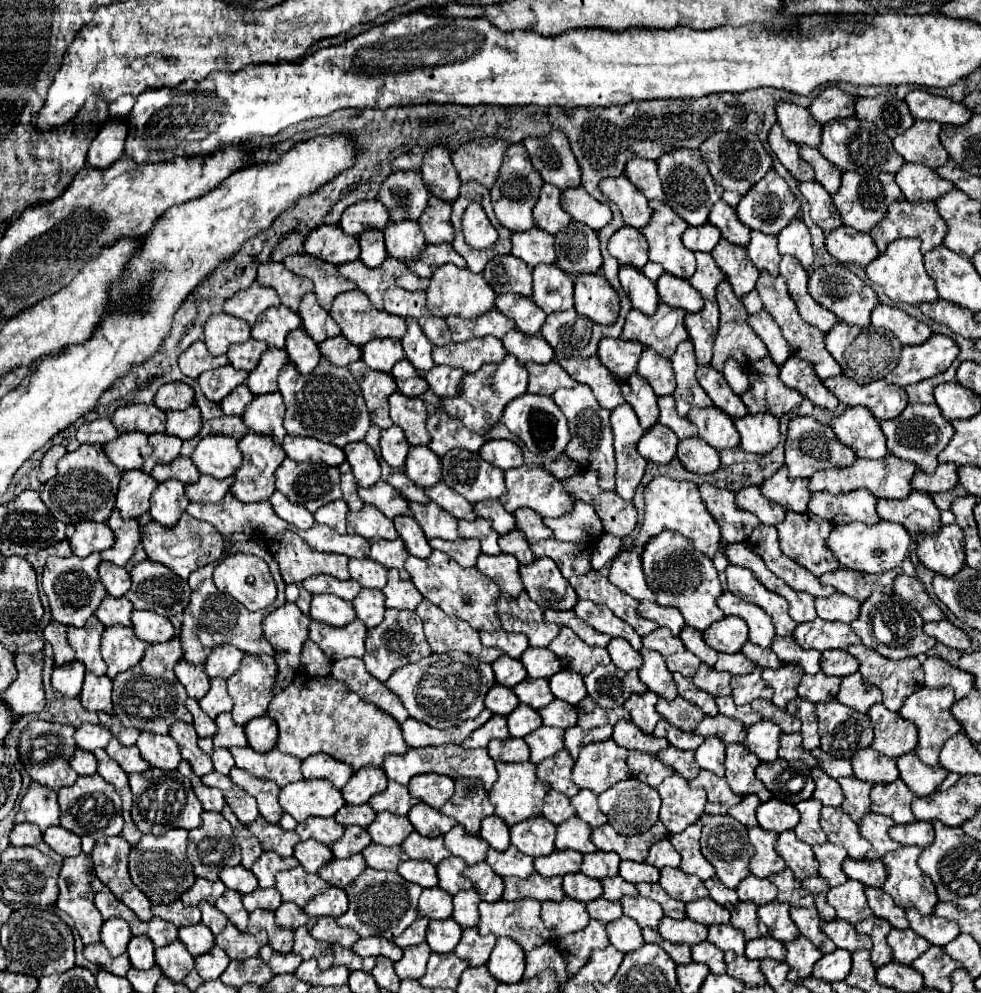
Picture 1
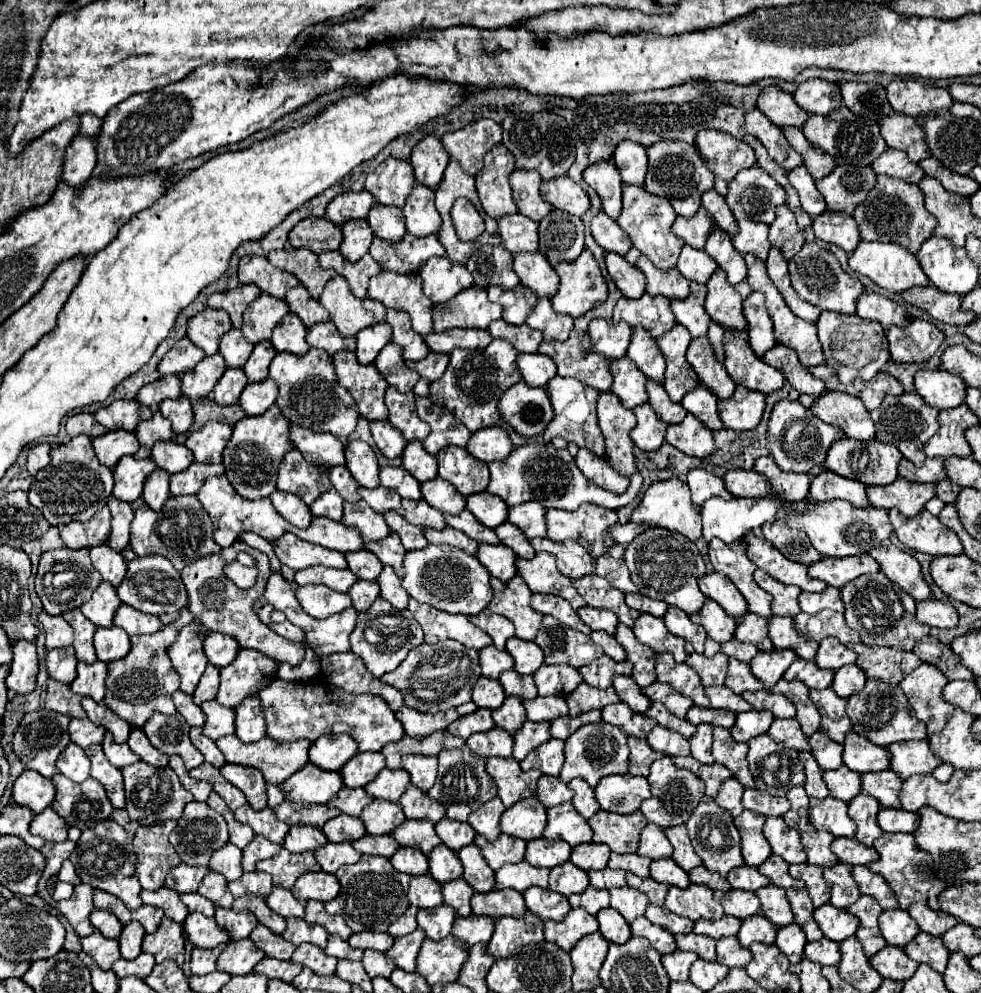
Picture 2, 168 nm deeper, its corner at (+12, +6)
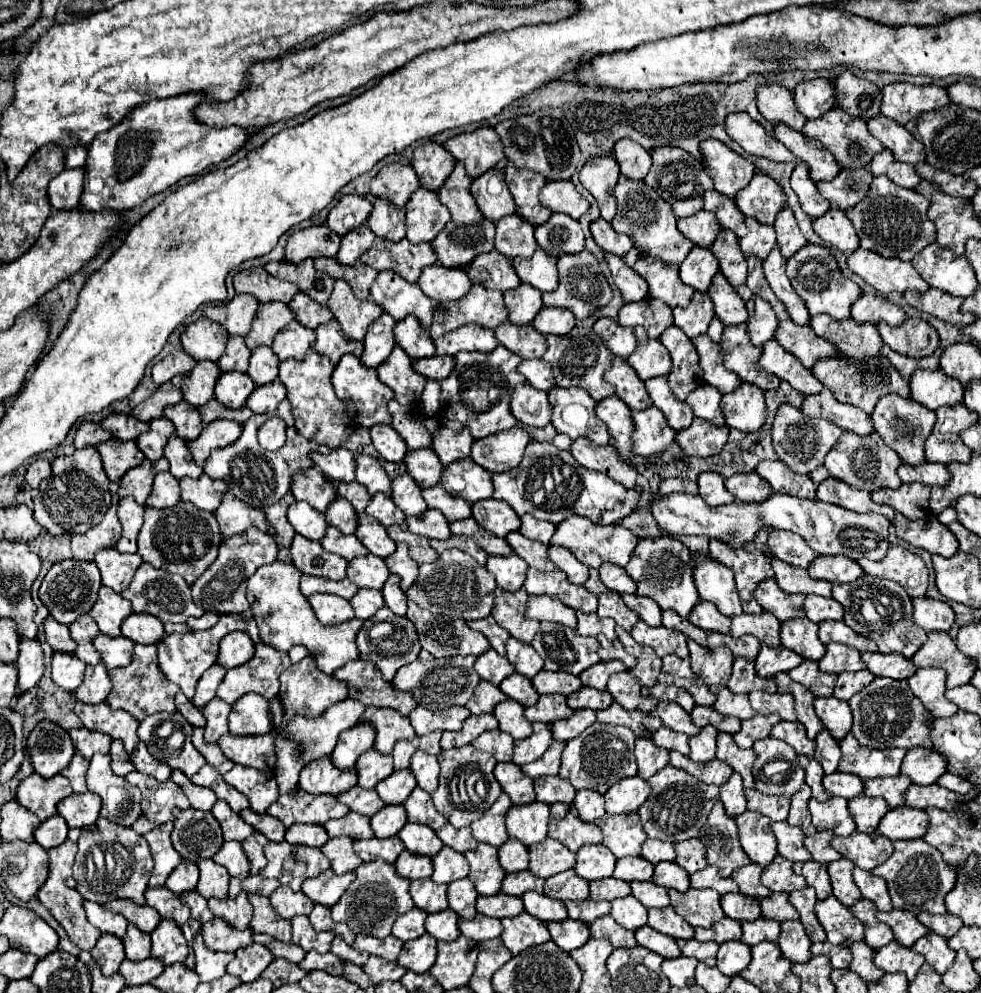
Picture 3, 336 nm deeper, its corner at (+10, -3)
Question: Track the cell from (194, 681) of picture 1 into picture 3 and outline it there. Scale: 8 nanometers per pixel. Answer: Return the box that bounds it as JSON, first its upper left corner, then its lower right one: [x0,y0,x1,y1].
[158,610,260,698]

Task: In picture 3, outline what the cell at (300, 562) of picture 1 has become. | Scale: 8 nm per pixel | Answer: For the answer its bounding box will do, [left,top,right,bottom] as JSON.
[290,534,348,580]

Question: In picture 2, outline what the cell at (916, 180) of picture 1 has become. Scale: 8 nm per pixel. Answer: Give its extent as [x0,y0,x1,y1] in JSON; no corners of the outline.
[872,149,924,183]

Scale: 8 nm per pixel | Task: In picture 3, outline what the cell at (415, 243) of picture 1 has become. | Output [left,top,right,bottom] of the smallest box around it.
[368,198,404,242]

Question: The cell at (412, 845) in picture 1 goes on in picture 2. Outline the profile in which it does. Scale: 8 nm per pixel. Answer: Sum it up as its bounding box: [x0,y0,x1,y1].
[392,819,440,851]

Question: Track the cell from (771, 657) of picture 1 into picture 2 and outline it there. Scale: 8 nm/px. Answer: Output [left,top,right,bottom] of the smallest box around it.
[734,613,774,651]

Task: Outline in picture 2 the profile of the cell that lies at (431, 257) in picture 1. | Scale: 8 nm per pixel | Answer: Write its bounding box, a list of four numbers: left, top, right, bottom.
[368,233,446,275]

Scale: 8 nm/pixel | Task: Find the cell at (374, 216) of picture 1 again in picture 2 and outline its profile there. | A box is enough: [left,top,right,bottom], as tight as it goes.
[326,191,374,225]

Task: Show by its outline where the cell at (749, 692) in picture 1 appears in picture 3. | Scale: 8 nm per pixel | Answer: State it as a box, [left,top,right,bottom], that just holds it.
[728,658,774,694]

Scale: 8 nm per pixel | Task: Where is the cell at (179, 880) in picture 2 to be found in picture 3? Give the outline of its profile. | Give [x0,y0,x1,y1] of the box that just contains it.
[166,862,198,894]

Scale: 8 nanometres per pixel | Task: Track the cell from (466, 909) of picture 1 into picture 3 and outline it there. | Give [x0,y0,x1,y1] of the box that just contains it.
[448,878,478,920]

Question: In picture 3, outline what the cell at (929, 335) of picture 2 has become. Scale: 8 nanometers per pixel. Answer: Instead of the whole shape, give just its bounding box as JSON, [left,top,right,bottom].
[876,318,940,358]

